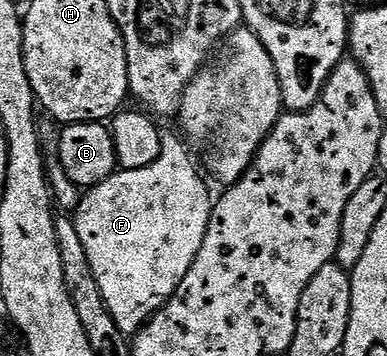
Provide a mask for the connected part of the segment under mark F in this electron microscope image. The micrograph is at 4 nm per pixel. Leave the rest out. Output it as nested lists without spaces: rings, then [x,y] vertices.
[[[168,131],[162,132],[159,159],[147,167],[121,169],[100,181],[82,196],[72,218],[87,253],[91,272],[99,285],[103,303],[119,331],[126,335],[137,334],[142,325],[169,302],[179,283],[183,283],[183,275],[191,271],[191,263],[195,263],[199,247],[203,247],[213,214],[215,201],[212,196],[209,198],[206,178],[190,146],[178,137]]]

